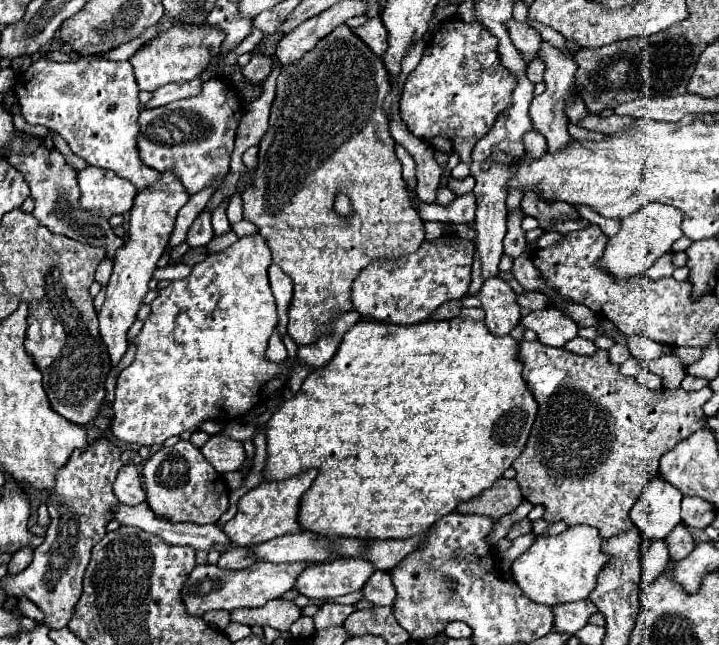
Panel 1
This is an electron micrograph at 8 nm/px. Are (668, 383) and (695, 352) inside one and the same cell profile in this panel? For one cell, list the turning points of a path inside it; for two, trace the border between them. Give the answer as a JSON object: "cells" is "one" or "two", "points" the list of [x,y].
{"cells":"two","points":[[668,352],[670,354],[678,356],[679,361],[686,368]]}

